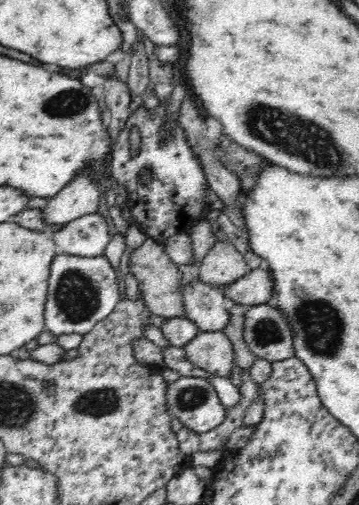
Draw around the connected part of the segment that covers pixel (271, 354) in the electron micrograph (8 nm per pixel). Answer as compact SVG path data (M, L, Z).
M270 302L250 306L247 310L243 339L254 356L269 362L294 357L293 334L289 322Z

